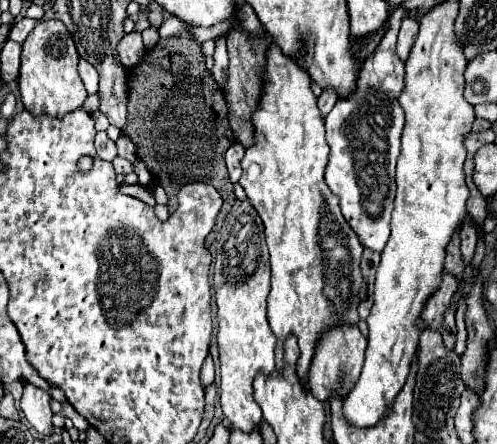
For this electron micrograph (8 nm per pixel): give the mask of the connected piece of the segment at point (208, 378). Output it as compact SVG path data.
M209 356L209 358L203 362L203 368L201 368L201 384L203 384L203 388L211 386L213 380L215 380L215 368L213 368L213 360L211 360L211 356Z

